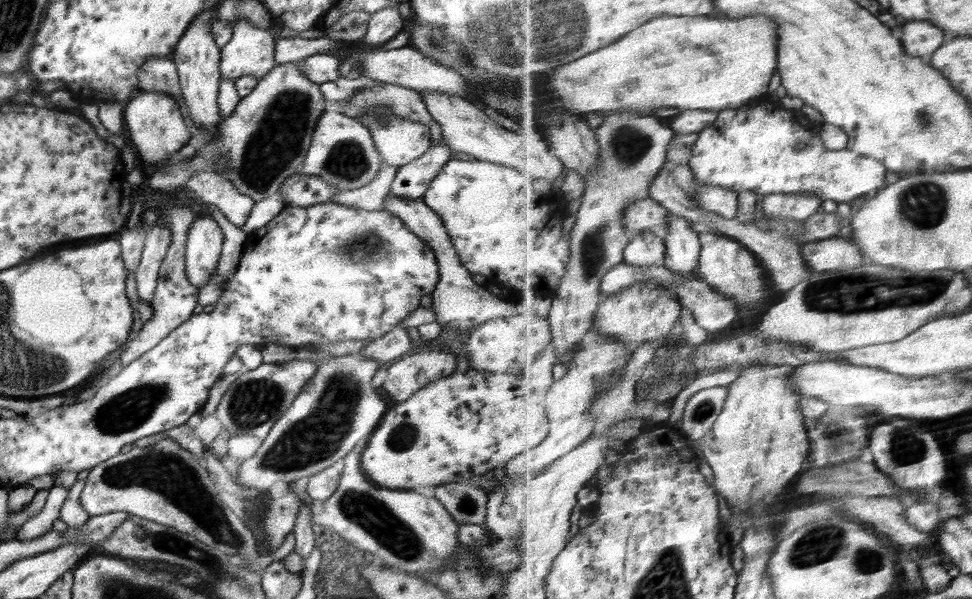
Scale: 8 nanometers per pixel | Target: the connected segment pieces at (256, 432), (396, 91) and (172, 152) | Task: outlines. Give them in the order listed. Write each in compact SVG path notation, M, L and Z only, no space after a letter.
M288 360L284 363L263 363L260 364L255 370L247 370L240 374L224 395L218 407L216 408L216 418L222 423L223 430L226 430L230 436L244 435L256 437L260 441L264 441L271 430L274 423L284 415L288 407L292 405L292 401L296 396L300 395L300 390L306 386L306 383L315 376L317 364L308 360Z
M377 82L374 86L364 86L362 90L354 92L348 102L344 114L358 120L364 107L388 107L396 115L428 125L428 128L431 126L432 116L425 106L423 96L411 88Z
M138 91L124 104L124 131L129 133L130 144L146 164L167 164L176 159L176 152L190 139L184 123L184 112L173 96L158 91Z

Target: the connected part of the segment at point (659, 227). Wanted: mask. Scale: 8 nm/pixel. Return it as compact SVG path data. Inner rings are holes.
M644 198L632 204L624 216L627 233L633 239L646 231L654 231L668 240L671 226L671 211L654 198Z

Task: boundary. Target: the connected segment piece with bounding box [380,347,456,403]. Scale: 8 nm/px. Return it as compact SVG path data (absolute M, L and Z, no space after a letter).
M428 347L414 348L386 370L388 377L380 391L388 393L398 403L407 401L424 385L455 371L455 354Z

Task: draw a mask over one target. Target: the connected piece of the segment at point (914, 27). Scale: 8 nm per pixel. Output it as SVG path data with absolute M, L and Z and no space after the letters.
M910 22L904 34L904 46L912 56L926 56L934 54L944 46L946 32L932 22Z

